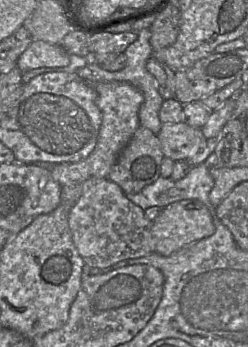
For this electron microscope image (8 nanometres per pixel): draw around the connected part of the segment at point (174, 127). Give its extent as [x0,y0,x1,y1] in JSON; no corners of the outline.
[158,122,204,161]

